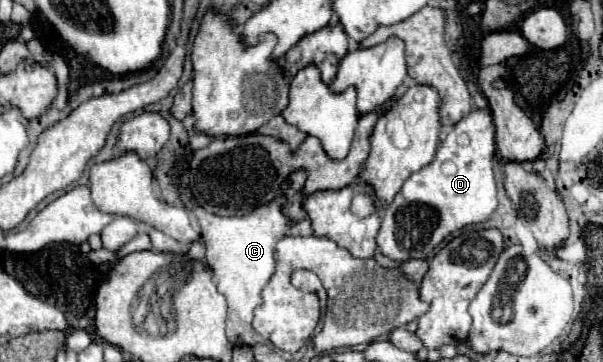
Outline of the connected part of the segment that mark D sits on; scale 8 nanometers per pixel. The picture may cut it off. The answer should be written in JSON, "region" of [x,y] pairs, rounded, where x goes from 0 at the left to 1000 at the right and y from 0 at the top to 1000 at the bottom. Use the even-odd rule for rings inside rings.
{"region":[[[788,298],[731,381],[718,448],[682,481],[655,552],[635,580],[625,646],[632,702],[652,718],[705,718],[748,641],[811,608],[828,569],[818,492],[818,425],[818,326],[808,304]]]}

